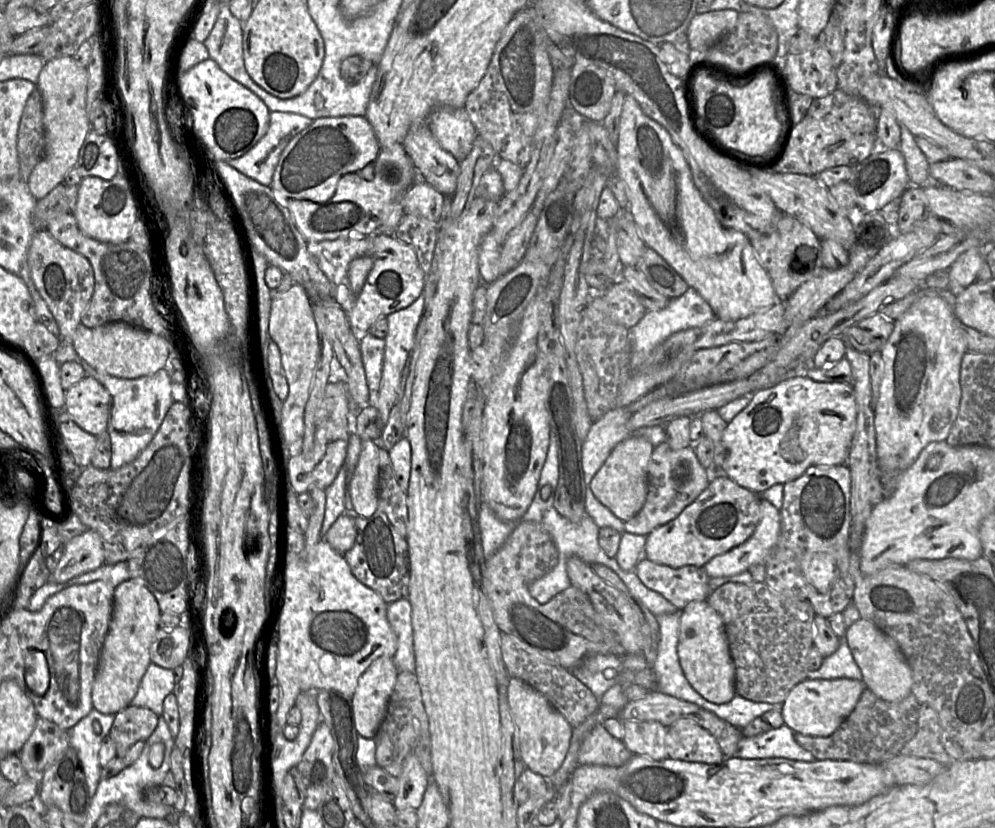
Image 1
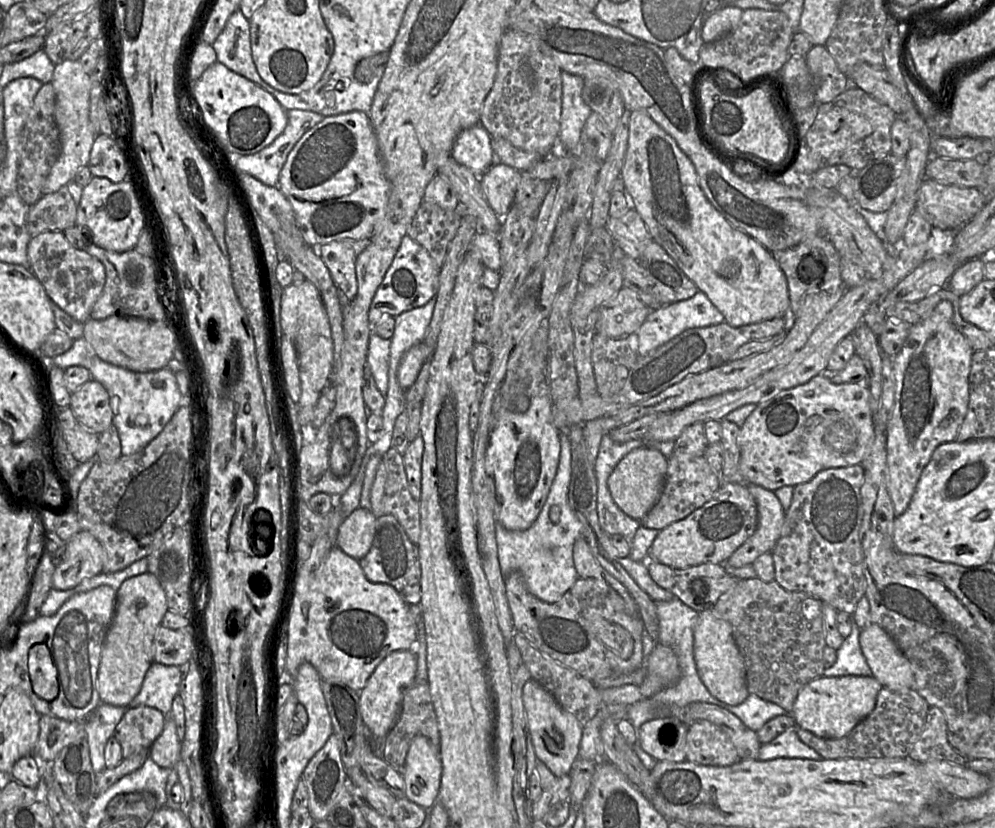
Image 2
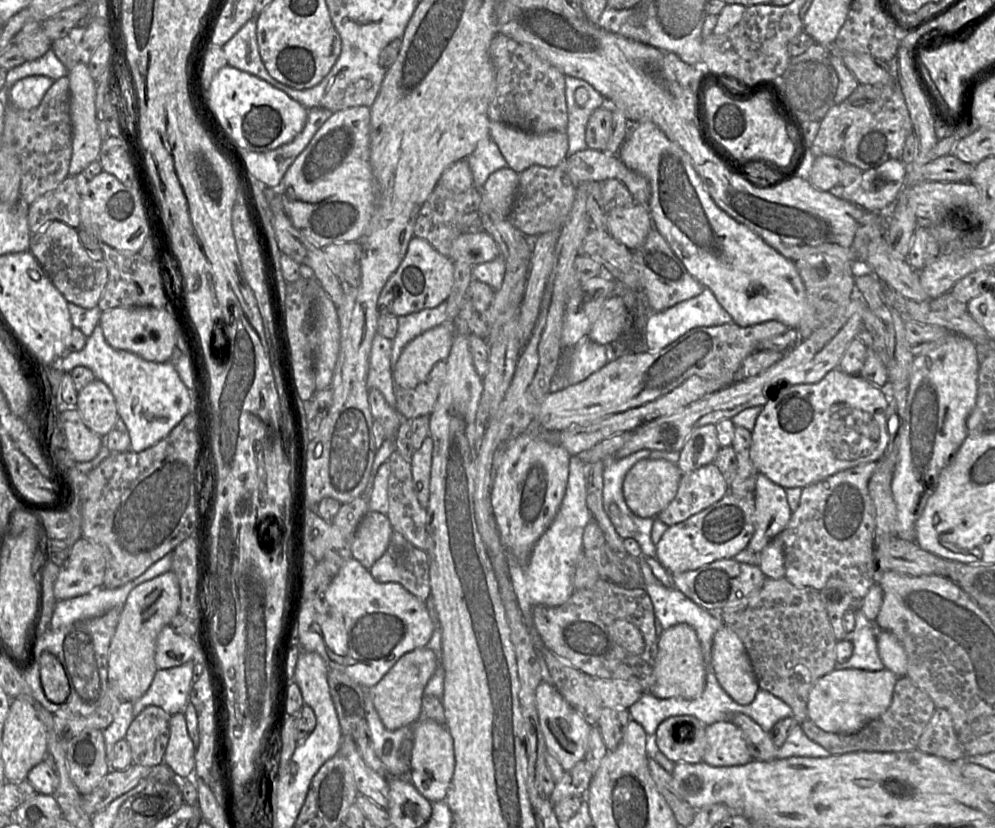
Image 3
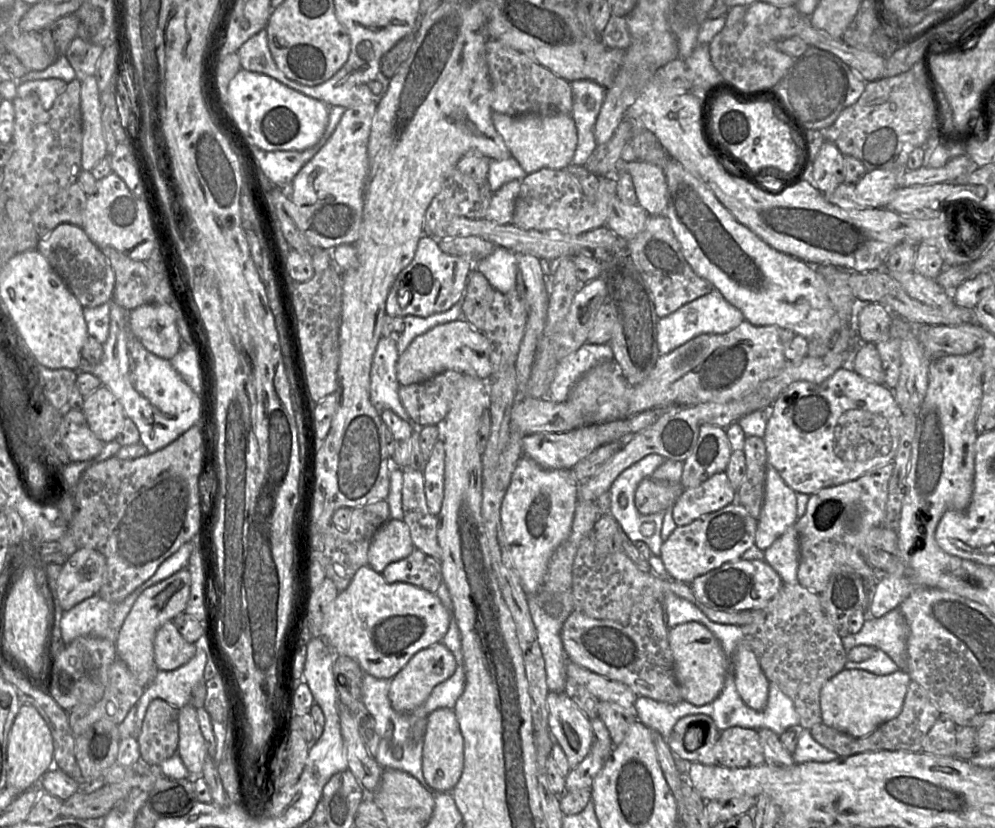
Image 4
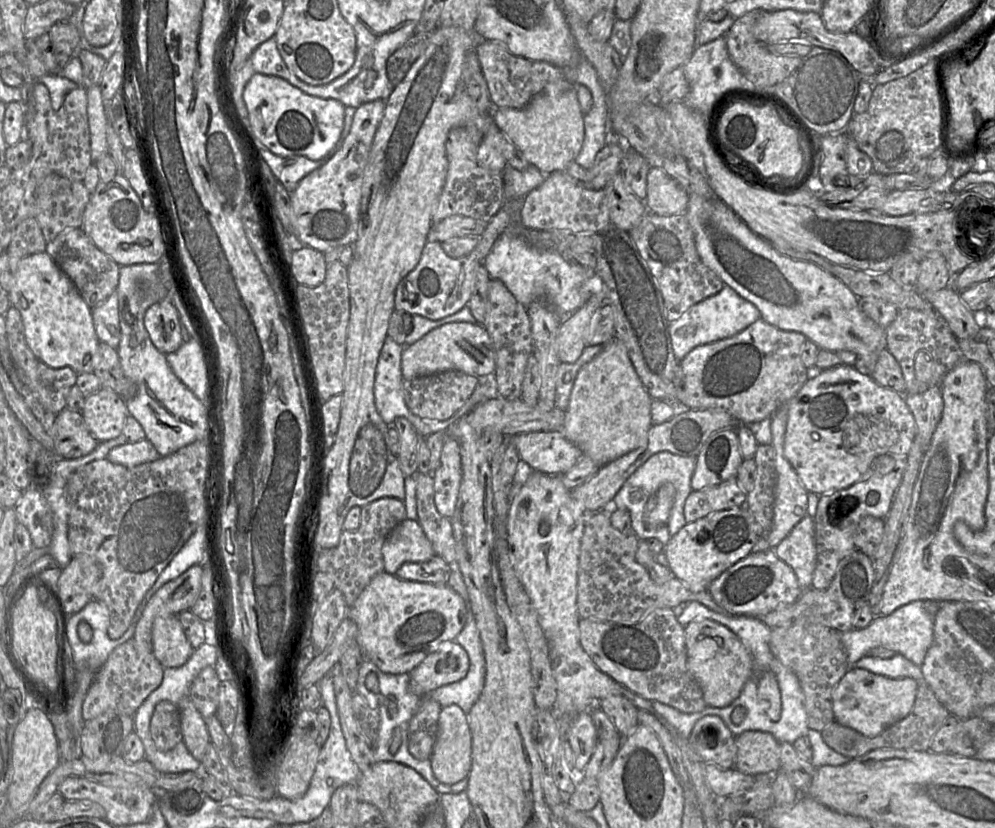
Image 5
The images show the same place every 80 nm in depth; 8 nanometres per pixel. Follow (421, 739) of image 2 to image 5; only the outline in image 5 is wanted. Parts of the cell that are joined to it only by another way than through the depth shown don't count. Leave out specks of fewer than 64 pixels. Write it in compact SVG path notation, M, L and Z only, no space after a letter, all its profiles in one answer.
M455 704L443 707L429 759L435 778L448 785L467 778L472 765L471 754L472 735L467 712Z

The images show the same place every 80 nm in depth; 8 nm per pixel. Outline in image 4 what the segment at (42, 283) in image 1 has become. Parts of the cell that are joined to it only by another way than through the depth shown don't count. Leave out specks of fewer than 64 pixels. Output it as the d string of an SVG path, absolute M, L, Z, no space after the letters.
M63 223L40 238L37 250L48 260L80 304L96 307L109 302L115 285L115 273L101 250L89 239L82 227Z

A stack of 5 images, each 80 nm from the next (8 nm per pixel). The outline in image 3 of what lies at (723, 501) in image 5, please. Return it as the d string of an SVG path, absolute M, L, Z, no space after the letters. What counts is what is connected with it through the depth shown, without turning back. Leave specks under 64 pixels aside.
M713 463L682 474L677 494L656 519L668 527L676 525L721 500L731 492L723 475Z

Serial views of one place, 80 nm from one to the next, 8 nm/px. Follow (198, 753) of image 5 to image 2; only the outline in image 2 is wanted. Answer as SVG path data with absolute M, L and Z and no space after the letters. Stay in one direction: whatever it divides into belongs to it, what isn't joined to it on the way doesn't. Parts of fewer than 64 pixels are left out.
M166 716L162 734L156 739L149 749L148 757L164 768L173 769L180 761L181 740L177 734L177 727L174 721Z

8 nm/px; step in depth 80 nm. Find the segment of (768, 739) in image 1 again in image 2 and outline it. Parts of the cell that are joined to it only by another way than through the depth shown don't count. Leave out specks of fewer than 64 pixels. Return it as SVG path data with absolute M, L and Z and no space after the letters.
M788 728L771 742L762 744L759 749L758 760L766 761L776 758L822 759L815 750L799 739L797 728Z

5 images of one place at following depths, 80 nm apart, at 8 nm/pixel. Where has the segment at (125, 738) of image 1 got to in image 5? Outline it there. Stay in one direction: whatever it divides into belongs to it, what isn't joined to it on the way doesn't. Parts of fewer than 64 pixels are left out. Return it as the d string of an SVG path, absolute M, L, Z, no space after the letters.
M168 701L159 702L153 711L149 731L159 751L170 751L180 743L183 736L178 706Z

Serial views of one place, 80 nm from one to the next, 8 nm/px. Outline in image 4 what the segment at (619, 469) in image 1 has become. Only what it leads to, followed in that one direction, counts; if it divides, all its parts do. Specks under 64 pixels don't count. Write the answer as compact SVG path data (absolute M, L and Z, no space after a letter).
M653 477L643 479L634 494L634 504L643 515L666 511L681 494L681 483L671 483Z

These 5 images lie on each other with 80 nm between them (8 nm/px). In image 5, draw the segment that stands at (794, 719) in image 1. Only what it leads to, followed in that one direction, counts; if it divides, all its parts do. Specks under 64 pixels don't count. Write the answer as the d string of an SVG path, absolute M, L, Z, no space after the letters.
M850 668L832 692L835 722L866 737L875 737L910 713L917 689L917 682L912 678L891 679L867 670Z

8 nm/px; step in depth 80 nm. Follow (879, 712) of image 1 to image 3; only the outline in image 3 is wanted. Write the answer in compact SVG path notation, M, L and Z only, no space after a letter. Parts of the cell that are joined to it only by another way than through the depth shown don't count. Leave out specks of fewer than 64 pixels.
M904 676L897 680L887 710L854 734L825 732L808 719L799 726L811 741L825 748L832 756L852 752L912 751L917 748L919 738L935 709L933 700Z

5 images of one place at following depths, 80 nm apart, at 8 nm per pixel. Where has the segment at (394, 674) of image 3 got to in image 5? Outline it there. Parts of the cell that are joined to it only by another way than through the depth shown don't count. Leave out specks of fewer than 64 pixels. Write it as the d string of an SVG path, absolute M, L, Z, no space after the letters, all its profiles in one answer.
M456 641L442 642L409 672L410 691L423 697L440 686L465 678L469 668L468 653L461 645Z

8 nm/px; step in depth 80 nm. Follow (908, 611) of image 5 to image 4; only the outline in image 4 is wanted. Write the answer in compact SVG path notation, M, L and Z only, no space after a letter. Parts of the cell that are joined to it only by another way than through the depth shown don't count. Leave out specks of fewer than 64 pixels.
M899 608L879 618L867 617L862 629L842 638L846 651L856 646L866 645L883 650L905 670L908 664L907 654L908 626Z

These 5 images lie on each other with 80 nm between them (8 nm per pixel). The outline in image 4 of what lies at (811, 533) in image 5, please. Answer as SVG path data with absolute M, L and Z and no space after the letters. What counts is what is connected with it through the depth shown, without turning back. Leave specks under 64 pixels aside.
M793 525L764 550L763 560L779 574L784 583L795 585L799 584L797 579L799 556L799 534Z

